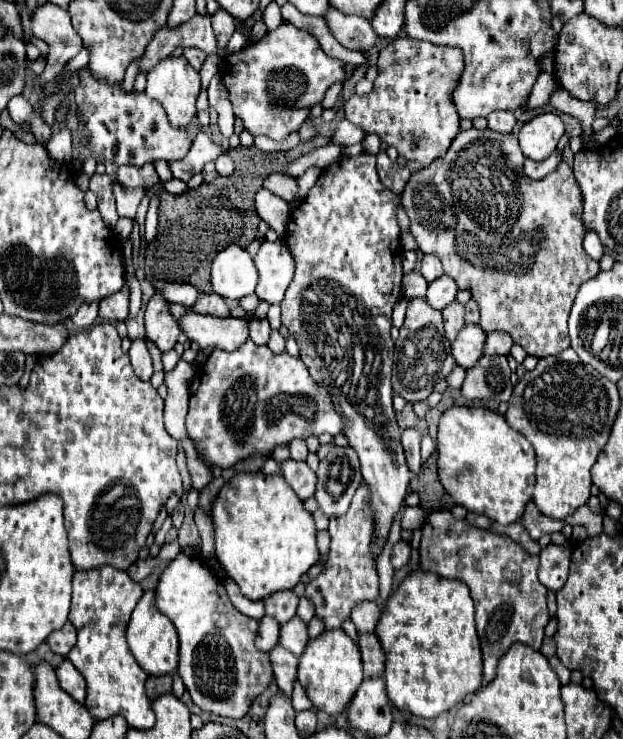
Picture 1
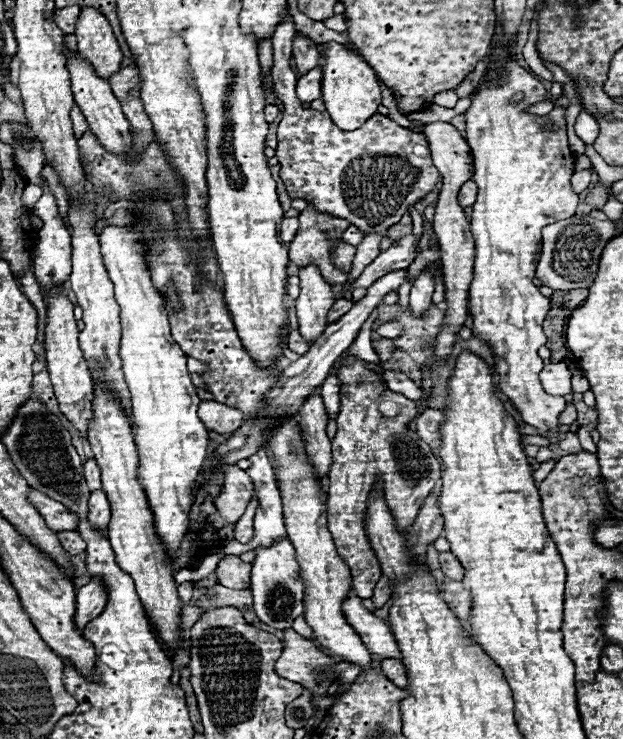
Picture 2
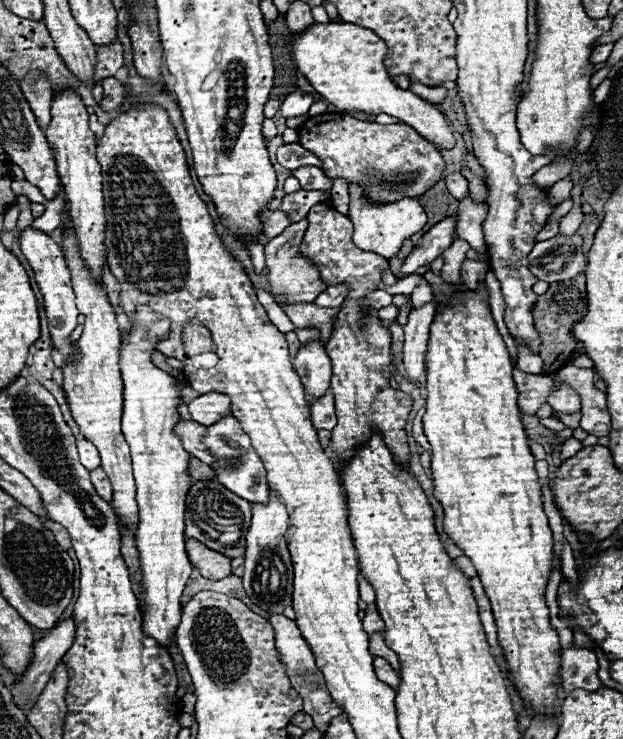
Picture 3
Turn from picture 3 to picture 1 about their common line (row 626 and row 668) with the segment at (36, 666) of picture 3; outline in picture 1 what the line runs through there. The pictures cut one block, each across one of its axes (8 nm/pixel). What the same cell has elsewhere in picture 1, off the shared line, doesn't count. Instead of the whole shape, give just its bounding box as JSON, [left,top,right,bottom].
[54,660,86,702]

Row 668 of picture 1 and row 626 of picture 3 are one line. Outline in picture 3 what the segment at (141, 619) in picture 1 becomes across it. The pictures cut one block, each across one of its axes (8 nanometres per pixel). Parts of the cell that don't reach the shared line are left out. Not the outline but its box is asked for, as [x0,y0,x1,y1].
[120,306,194,646]

